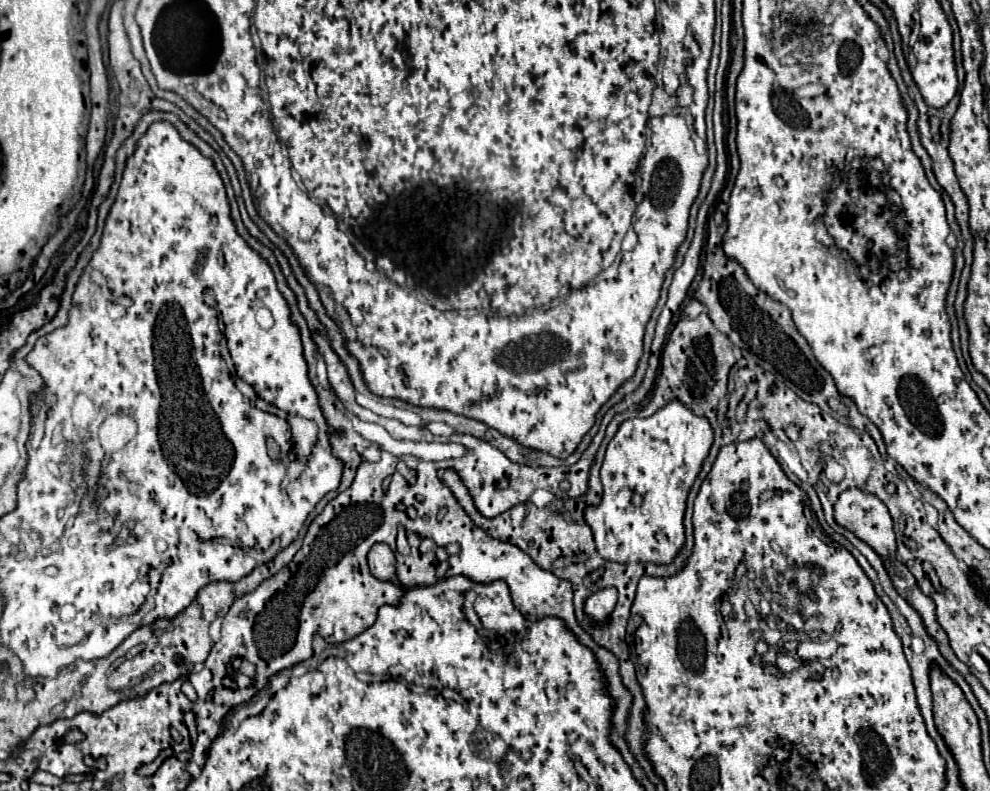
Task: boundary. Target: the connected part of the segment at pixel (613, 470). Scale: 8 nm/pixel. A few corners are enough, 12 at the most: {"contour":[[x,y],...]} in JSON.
{"contour":[[671,400],[625,420],[585,508],[611,562],[669,564],[713,444]]}

